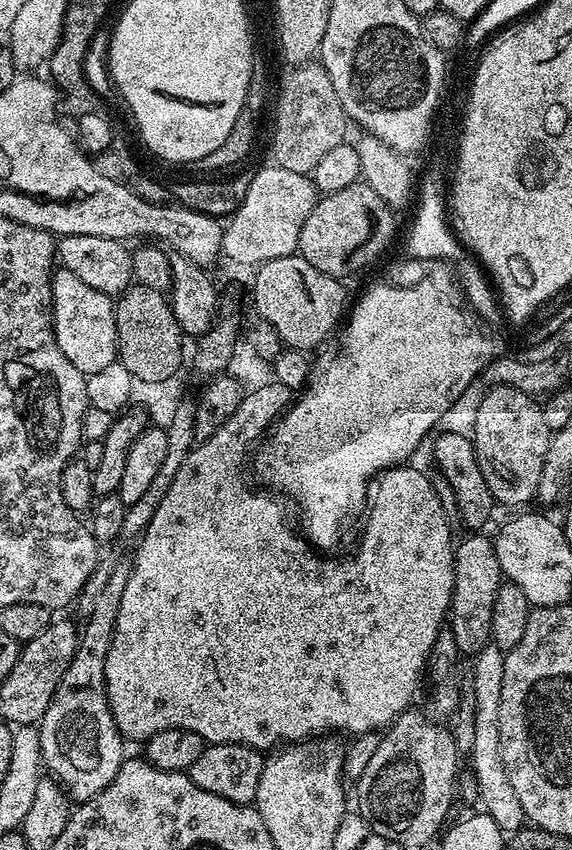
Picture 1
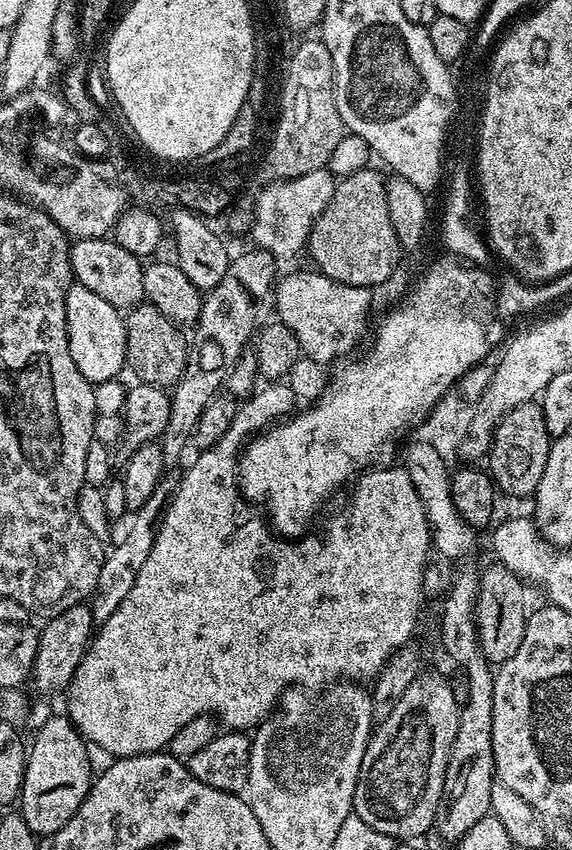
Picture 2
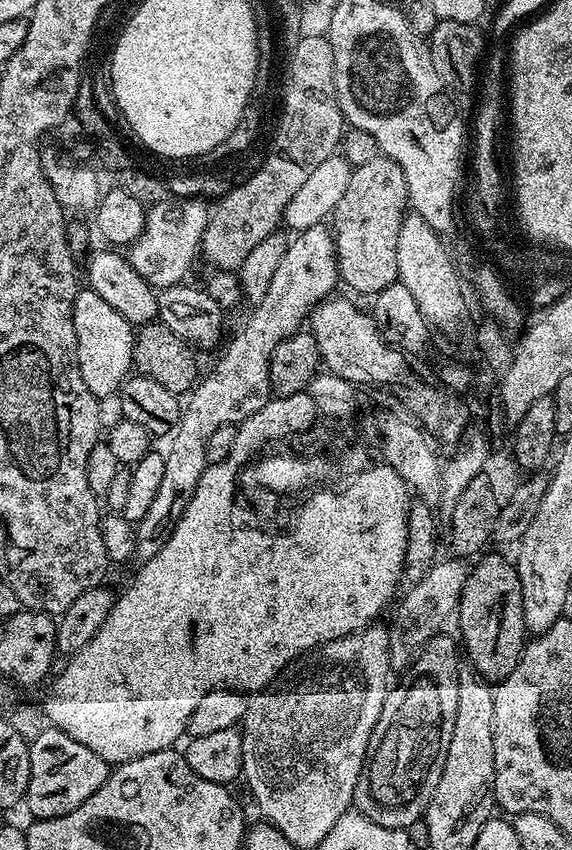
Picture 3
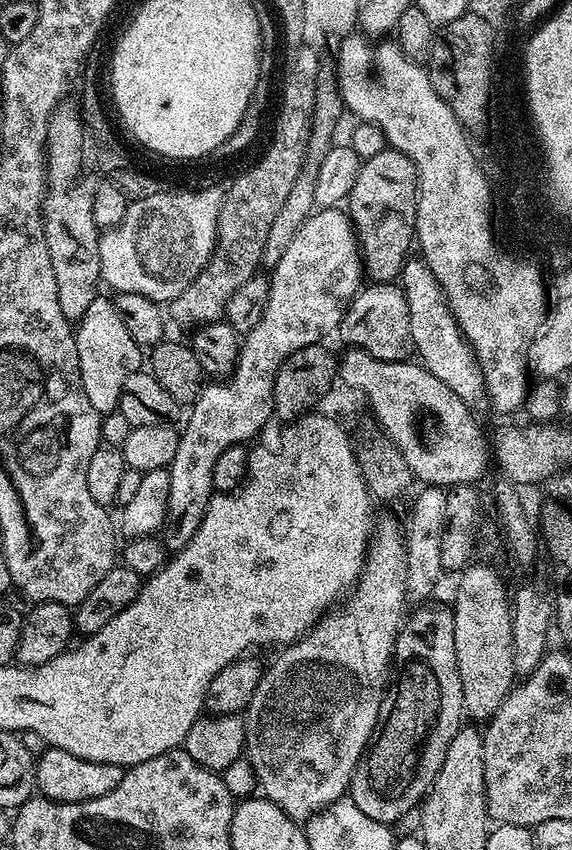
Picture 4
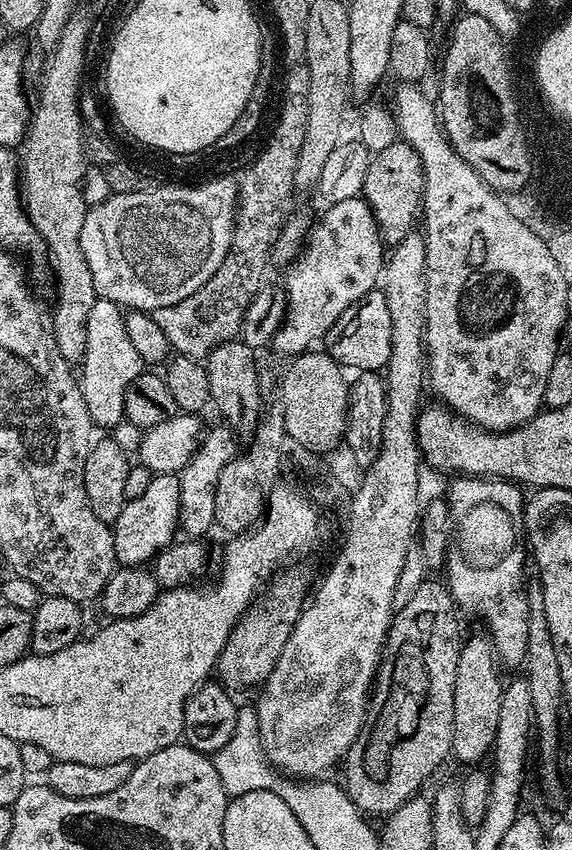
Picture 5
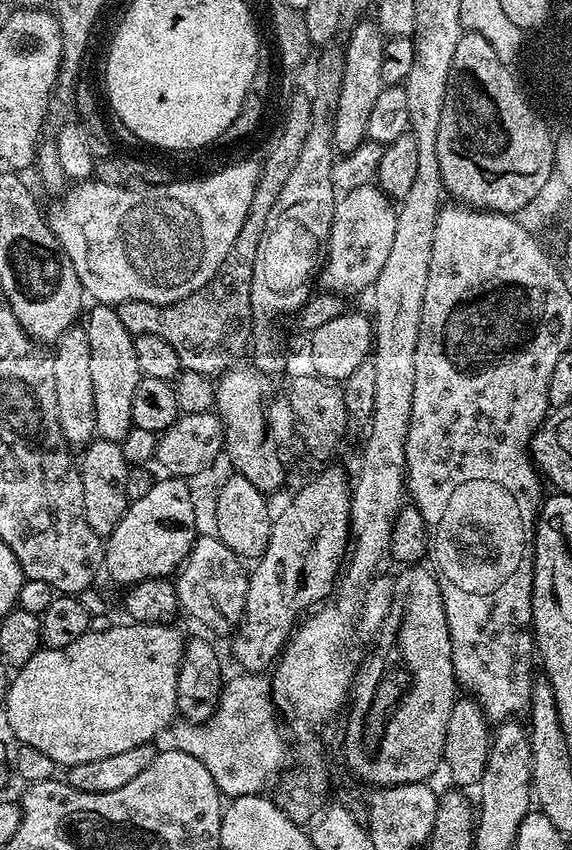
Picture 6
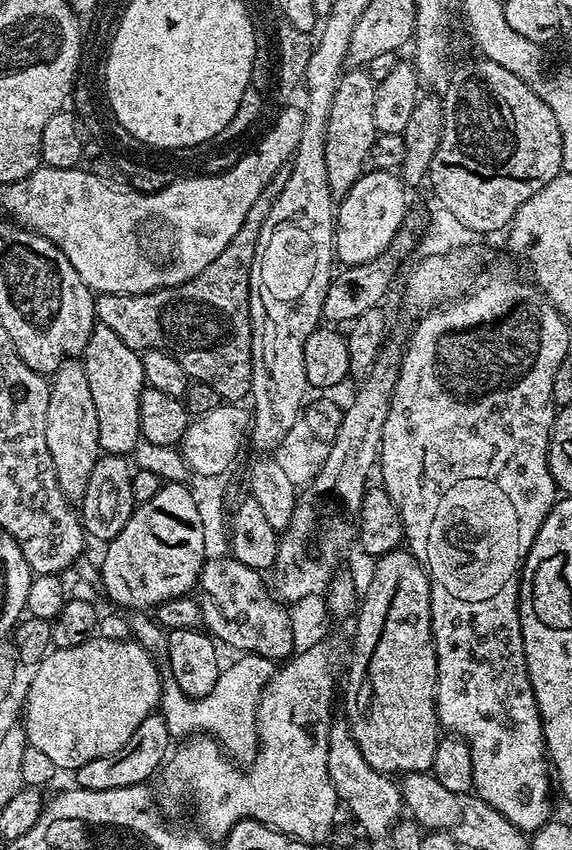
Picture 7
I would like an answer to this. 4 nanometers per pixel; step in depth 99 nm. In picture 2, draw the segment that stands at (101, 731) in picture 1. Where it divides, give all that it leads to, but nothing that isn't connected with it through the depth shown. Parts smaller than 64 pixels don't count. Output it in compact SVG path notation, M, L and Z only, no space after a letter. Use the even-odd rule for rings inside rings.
M168 478L161 480L160 485L154 490L154 494L150 494L146 506L139 508L131 517L132 525L128 528L128 537L121 544L107 549L102 562L102 570L98 570L98 586L90 600L92 618L97 625L104 624L106 618L110 618L110 614L114 614L114 610L118 610L118 606L122 606L122 602L126 602L126 594L130 590L130 586L134 586L134 578L138 578L138 570L142 570L142 562L146 562L146 554L150 554L150 550L154 546L160 517L163 516L168 501L172 499L174 484L170 480Z

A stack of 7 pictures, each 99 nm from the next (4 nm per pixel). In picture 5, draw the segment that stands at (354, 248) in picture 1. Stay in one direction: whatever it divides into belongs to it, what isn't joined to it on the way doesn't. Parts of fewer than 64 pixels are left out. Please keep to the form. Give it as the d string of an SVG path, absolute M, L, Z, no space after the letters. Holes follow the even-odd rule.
M398 138L394 146L375 153L366 170L366 182L362 193L364 201L371 206L380 231L380 238L385 245L394 246L402 242L407 232L413 231L415 222L422 212L424 202L424 167L422 158L414 146Z

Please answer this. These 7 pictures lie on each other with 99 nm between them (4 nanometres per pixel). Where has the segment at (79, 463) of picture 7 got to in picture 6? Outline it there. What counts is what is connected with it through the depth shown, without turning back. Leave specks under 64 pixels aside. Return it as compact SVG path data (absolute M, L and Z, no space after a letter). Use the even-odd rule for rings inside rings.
M87 327L68 328L54 342L54 388L58 394L58 422L69 445L87 446L96 436L94 418L94 381L90 375L90 338Z

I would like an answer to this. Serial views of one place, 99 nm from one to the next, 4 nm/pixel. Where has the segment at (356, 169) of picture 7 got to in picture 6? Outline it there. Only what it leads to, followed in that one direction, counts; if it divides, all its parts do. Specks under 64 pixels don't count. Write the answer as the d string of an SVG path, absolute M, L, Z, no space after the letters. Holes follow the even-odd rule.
M364 19L356 22L361 22L361 24L353 26L352 37L349 38L348 45L342 48L344 73L332 120L332 142L335 151L340 154L354 150L358 145L364 143L368 134L366 122L370 122L370 110L373 108L378 94L385 87L382 82L382 50L385 37L375 19Z

